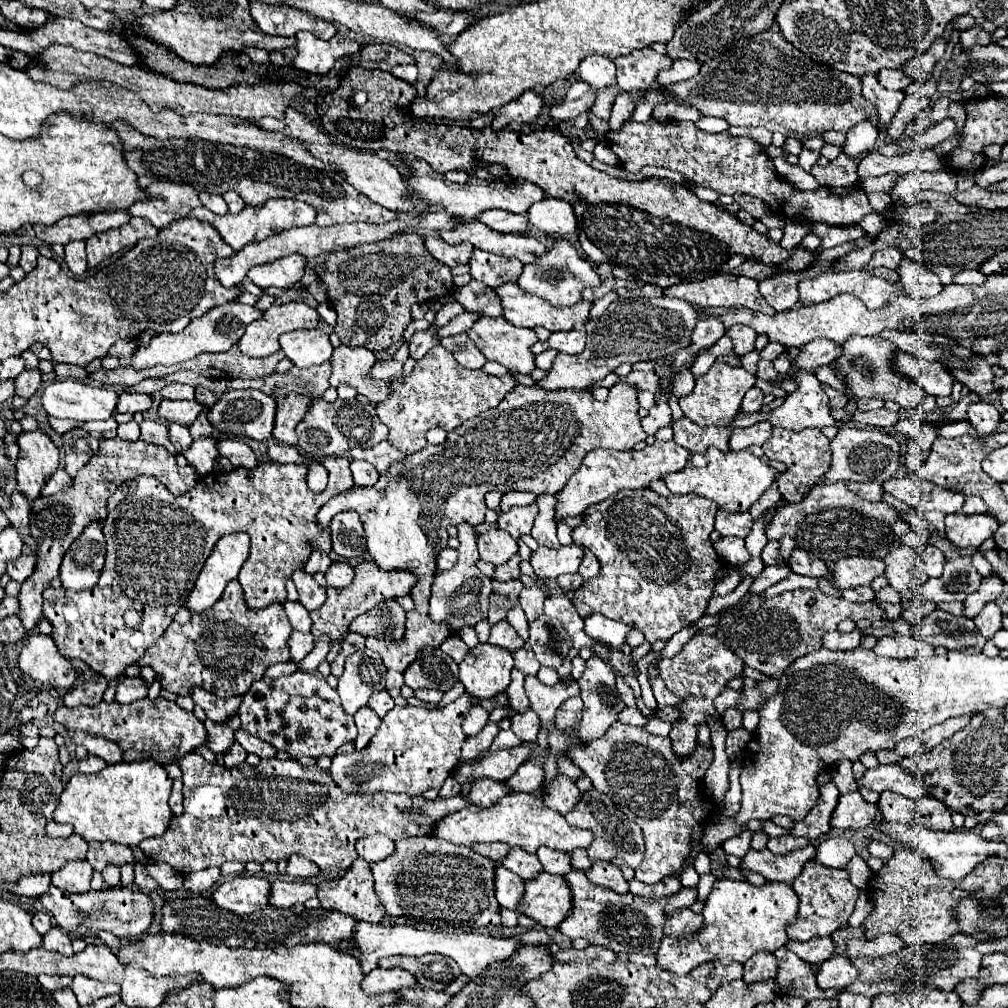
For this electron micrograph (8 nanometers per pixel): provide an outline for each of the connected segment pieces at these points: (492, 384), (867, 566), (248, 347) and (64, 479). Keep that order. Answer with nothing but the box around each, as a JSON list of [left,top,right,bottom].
[[376,346,518,454],[834,556,886,588],[238,302,318,358],[42,466,70,496]]

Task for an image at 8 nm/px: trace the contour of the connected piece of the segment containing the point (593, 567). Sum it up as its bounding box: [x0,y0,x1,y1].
[578,550,600,580]

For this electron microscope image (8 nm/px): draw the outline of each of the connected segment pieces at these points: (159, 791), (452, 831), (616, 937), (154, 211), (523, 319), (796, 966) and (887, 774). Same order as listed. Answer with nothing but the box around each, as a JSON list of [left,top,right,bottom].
[[54,760,172,846],[434,792,592,852],[558,870,698,954],[128,180,200,228],[496,282,592,332],[774,946,838,1000],[856,764,928,798]]

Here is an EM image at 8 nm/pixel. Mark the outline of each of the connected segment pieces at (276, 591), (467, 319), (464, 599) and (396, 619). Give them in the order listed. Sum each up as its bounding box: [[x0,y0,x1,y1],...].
[[44,456,354,680],[438,310,480,338],[430,522,492,632],[350,600,406,638]]

